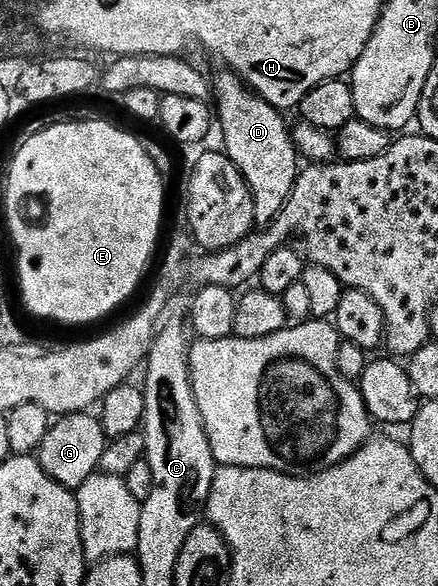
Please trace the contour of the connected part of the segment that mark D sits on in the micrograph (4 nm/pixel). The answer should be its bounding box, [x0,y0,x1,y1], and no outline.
[211,69,298,229]

